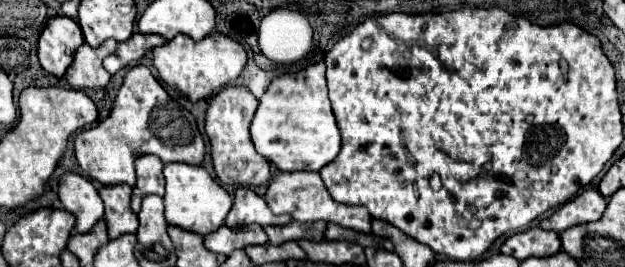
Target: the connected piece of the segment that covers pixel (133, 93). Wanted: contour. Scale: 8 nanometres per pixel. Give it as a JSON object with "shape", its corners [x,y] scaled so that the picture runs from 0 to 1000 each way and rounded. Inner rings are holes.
{"shape":[[[216,247],[216,255],[210,255],[210,262],[200,277],[197,322],[194,322],[194,337],[190,337],[190,352],[187,352],[187,367],[184,367],[184,390],[181,390],[181,412],[178,412],[174,442],[168,442],[165,457],[158,457],[152,479],[136,479],[136,487],[123,494],[123,509],[120,509],[120,592],[123,592],[126,622],[136,637],[136,652],[146,659],[149,674],[158,674],[165,697],[181,697],[181,689],[206,689],[206,697],[216,697],[216,614],[213,614],[213,607],[216,607],[216,592],[222,592],[222,584],[229,584],[229,577],[242,577],[242,569],[248,569],[248,584],[254,584],[264,614],[267,614],[267,607],[322,614],[325,592],[328,592],[328,524],[325,524],[325,509],[322,509],[318,487],[315,487],[315,457],[312,457],[312,442],[309,442],[299,412],[286,404],[286,397],[277,382],[277,367],[264,345],[264,330],[248,300],[248,285],[242,277],[242,262],[238,262],[235,247]]]}

